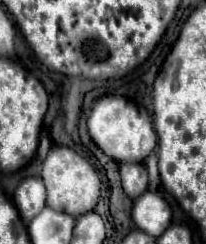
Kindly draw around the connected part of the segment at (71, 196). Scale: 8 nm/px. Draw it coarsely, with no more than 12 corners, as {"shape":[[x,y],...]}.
{"shape":[[54,146],[42,166],[46,204],[70,216],[94,210],[90,161]]}

